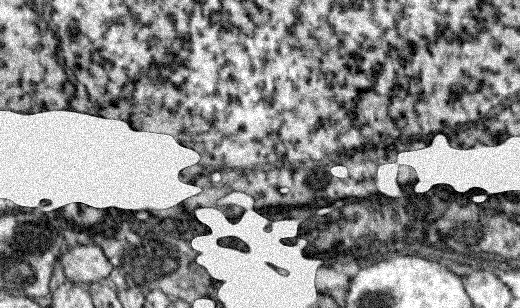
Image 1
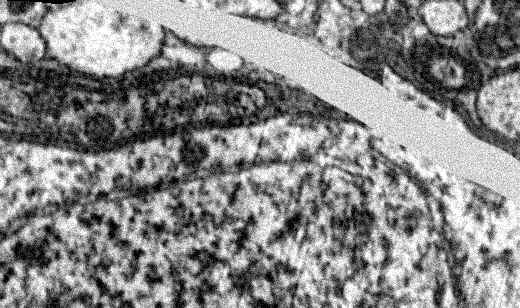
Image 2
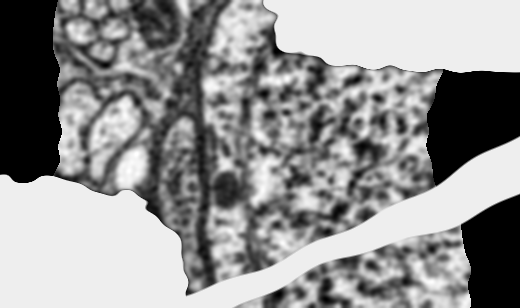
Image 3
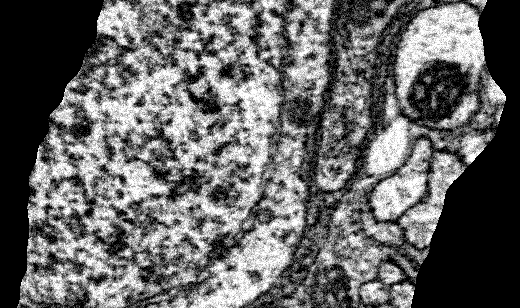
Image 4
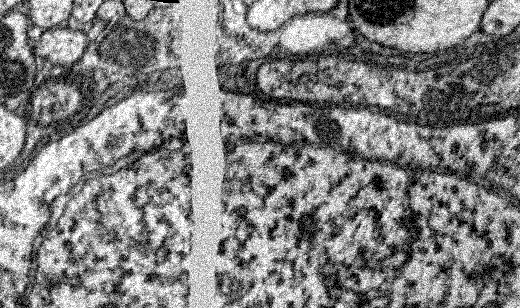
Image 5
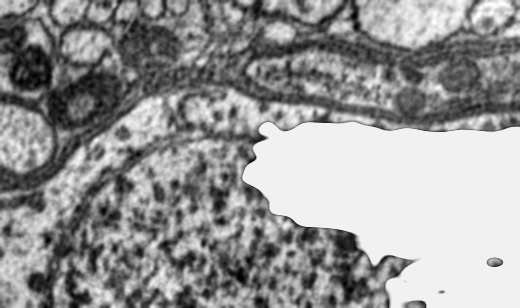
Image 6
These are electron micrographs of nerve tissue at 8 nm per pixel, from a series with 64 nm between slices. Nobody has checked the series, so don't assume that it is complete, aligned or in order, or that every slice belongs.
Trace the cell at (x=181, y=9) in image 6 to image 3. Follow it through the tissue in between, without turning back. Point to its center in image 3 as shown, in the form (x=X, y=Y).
(x=104, y=51)

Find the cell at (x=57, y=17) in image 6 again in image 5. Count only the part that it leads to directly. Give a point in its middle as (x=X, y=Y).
(x=48, y=5)

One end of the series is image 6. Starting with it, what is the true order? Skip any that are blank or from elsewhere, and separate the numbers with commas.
6, 2, 1, 5, 4, 3

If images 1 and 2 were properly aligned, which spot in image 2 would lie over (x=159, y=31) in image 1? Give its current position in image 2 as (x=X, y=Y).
(x=354, y=282)

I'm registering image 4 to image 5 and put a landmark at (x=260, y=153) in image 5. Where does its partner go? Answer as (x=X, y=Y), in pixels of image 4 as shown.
(x=257, y=167)

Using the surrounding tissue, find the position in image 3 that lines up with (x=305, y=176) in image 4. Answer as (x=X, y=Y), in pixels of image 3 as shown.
(x=206, y=127)

